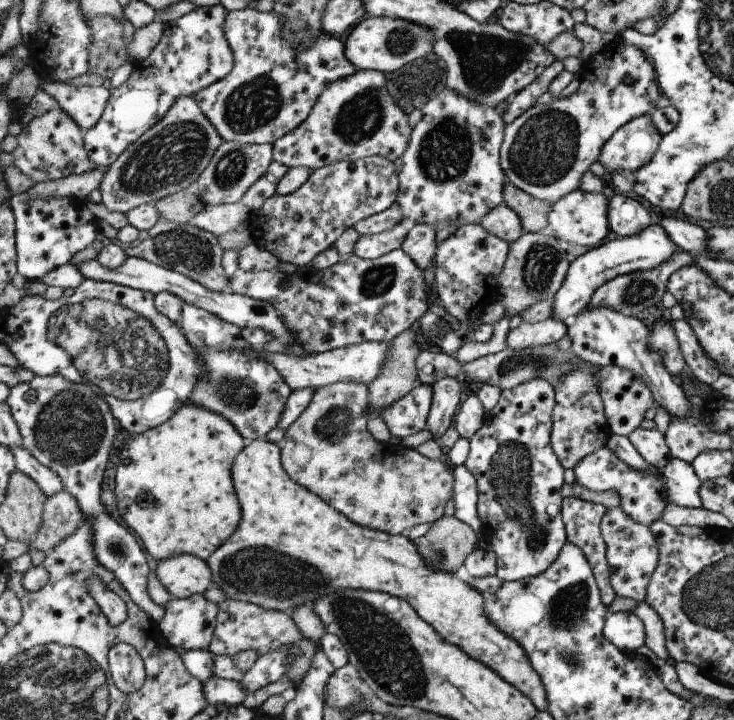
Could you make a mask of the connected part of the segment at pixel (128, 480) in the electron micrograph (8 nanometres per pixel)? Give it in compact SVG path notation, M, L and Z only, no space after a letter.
M195 403L184 404L167 422L130 437L125 444L114 486L119 512L158 562L185 553L208 560L242 524L243 509L234 483L234 462L245 449L245 437L223 414Z

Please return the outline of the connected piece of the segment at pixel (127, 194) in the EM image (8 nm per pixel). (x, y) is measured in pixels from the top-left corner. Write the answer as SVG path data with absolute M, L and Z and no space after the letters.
M181 97L169 113L137 142L134 142L113 165L101 183L102 202L109 211L123 214L138 206L156 203L198 182L212 158L225 142L214 123L207 118L195 97Z

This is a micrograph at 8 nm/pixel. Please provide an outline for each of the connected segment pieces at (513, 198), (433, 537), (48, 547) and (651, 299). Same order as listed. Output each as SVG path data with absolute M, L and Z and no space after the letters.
M509 180L505 186L505 204L515 210L522 218L525 232L549 232L548 216L554 207L554 202L541 200L515 186Z
M445 514L431 527L431 530L417 540L418 549L428 565L435 570L457 572L467 557L479 548L479 534L468 522L461 520L457 514Z
M59 491L55 496L48 497L43 506L43 524L35 534L33 541L9 540L5 548L2 562L17 558L32 549L46 554L61 545L66 538L75 534L83 525L84 516L79 508L78 499L70 491Z
M677 249L668 260L663 260L660 265L654 266L652 269L624 274L604 282L591 296L587 308L608 306L624 315L636 317L639 311L645 310L660 301L662 294L666 291L668 276L672 272L693 262L694 258L688 255L688 252Z

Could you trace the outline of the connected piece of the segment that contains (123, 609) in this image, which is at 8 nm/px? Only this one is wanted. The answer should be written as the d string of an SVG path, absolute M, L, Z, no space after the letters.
M97 576L87 580L87 590L93 600L99 604L101 612L109 620L111 626L120 625L128 617L128 604L115 592L110 590Z

